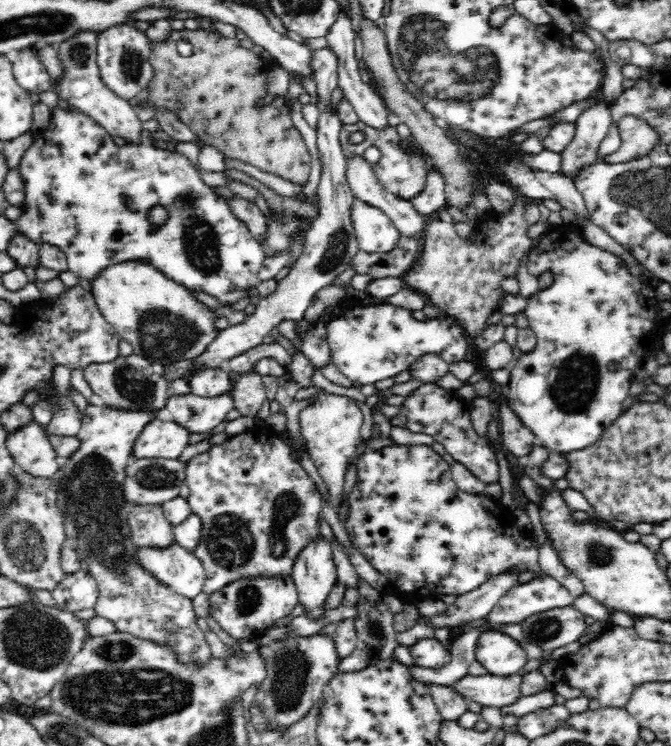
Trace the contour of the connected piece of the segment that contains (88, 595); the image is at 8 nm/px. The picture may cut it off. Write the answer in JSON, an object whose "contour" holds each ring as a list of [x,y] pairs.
{"contour":[[[81,570],[66,575],[51,594],[59,608],[76,612],[95,606],[99,588],[95,579]]]}

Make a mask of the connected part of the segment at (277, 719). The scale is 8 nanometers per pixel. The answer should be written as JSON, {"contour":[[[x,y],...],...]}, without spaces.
{"contour":[[[288,625],[288,638],[286,640],[278,640],[278,642],[272,642],[270,646],[259,646],[258,653],[264,657],[264,661],[266,661],[266,678],[264,678],[264,682],[260,684],[259,689],[254,697],[254,701],[260,705],[260,709],[262,709],[263,716],[267,718],[267,730],[286,730],[292,726],[292,724],[296,724],[296,722],[300,722],[306,714],[310,713],[314,706],[321,701],[322,689],[324,685],[331,679],[334,678],[334,675],[338,673],[337,666],[339,665],[339,656],[337,655],[337,650],[335,647],[335,642],[333,639],[326,634],[312,634],[312,636],[298,636],[297,634],[293,634],[291,630],[289,630]]]}

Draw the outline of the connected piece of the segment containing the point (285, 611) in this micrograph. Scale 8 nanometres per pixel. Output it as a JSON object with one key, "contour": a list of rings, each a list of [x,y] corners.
{"contour":[[[292,576],[282,579],[268,577],[242,578],[208,595],[209,612],[224,632],[232,638],[254,638],[292,614],[299,603],[298,591]]]}

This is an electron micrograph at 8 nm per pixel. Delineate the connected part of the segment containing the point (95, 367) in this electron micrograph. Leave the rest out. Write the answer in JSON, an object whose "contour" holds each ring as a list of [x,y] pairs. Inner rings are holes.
{"contour":[[[132,353],[119,357],[117,363],[92,363],[83,368],[83,375],[94,393],[101,396],[105,406],[120,410],[140,410],[162,413],[166,406],[168,383],[164,375],[164,366],[152,364],[146,358]]]}

